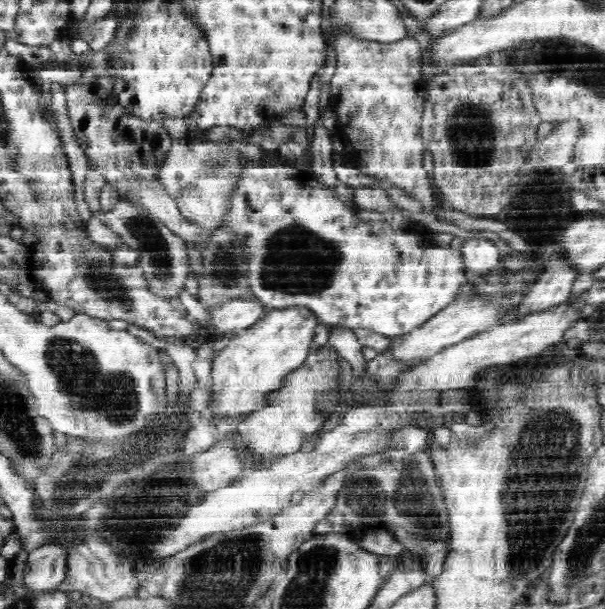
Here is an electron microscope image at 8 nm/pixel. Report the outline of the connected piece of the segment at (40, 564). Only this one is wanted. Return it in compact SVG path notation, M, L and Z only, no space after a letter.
M46 543L29 551L21 583L28 592L57 590L67 576L66 552L59 543Z

